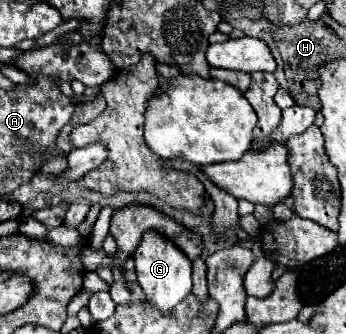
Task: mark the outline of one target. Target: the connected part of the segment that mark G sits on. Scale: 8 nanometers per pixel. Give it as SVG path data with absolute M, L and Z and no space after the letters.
M148 230L142 234L138 250L134 252L134 266L138 274L138 282L148 296L148 300L158 306L162 314L168 314L178 302L182 302L192 292L192 262L190 258L178 250L164 234L156 230Z

